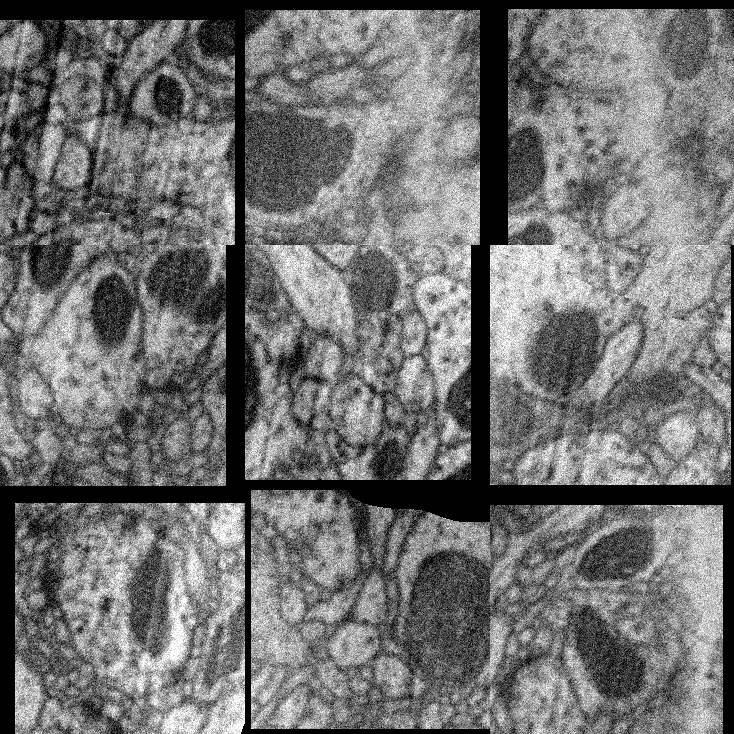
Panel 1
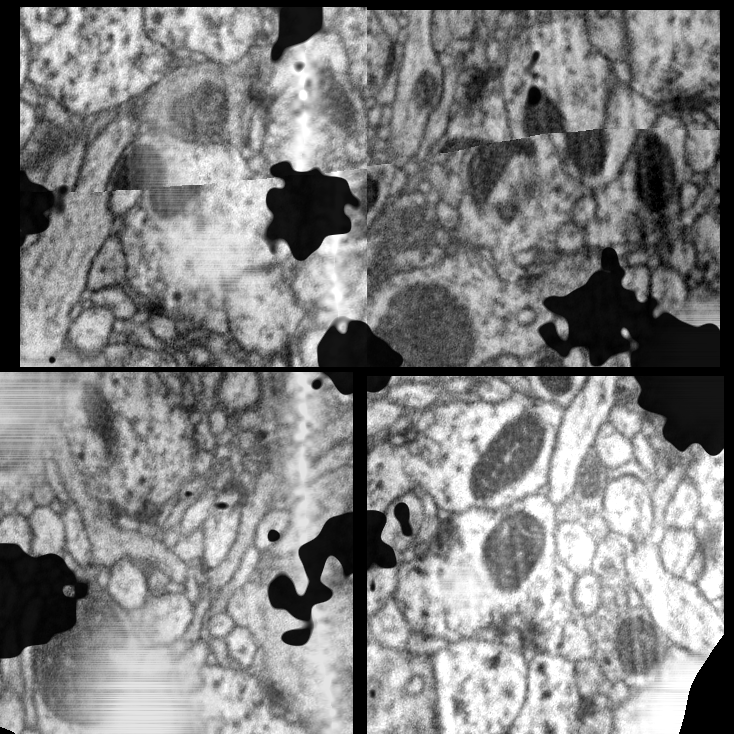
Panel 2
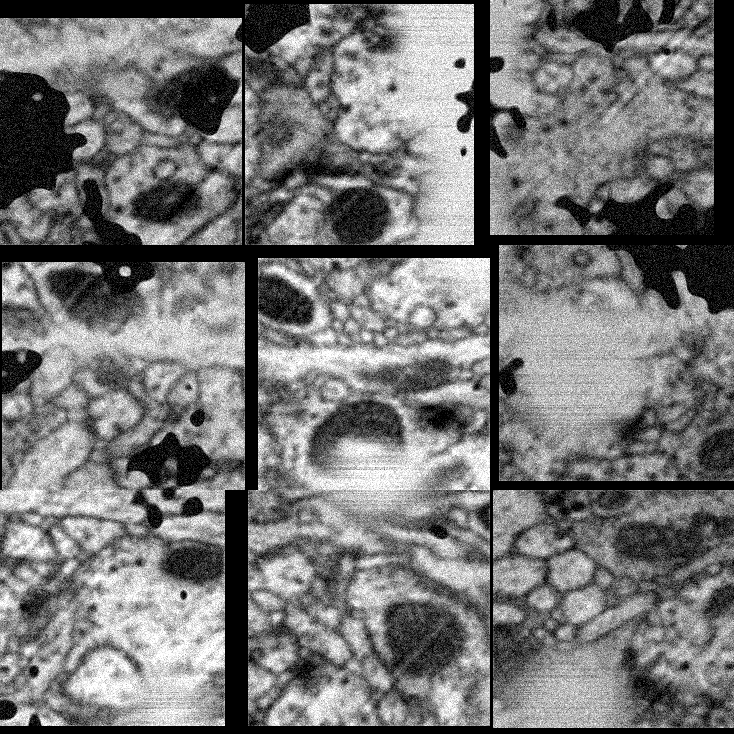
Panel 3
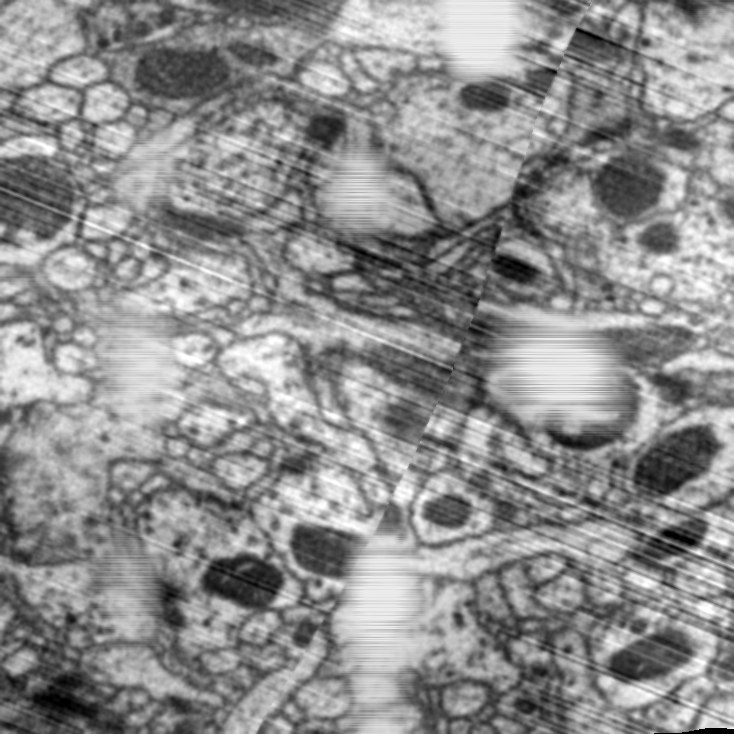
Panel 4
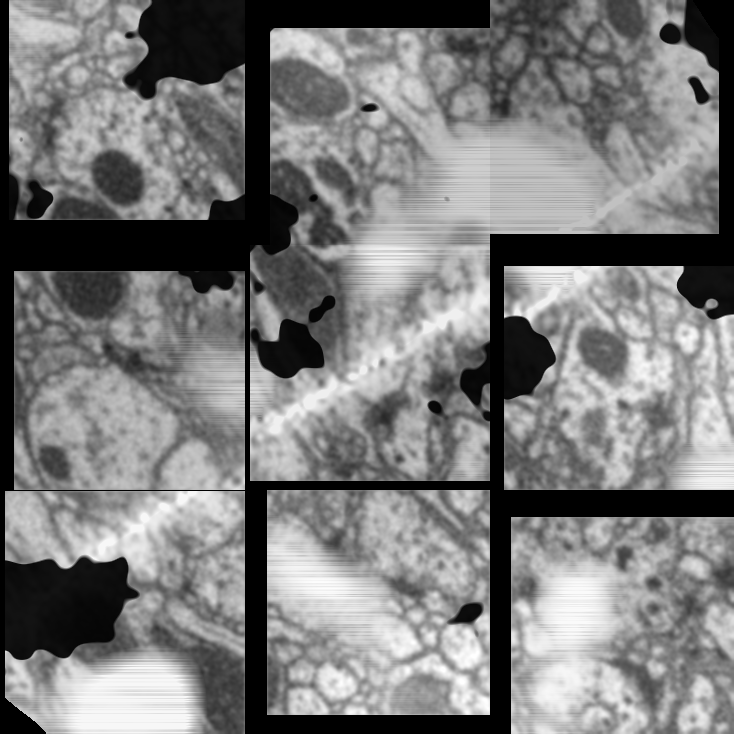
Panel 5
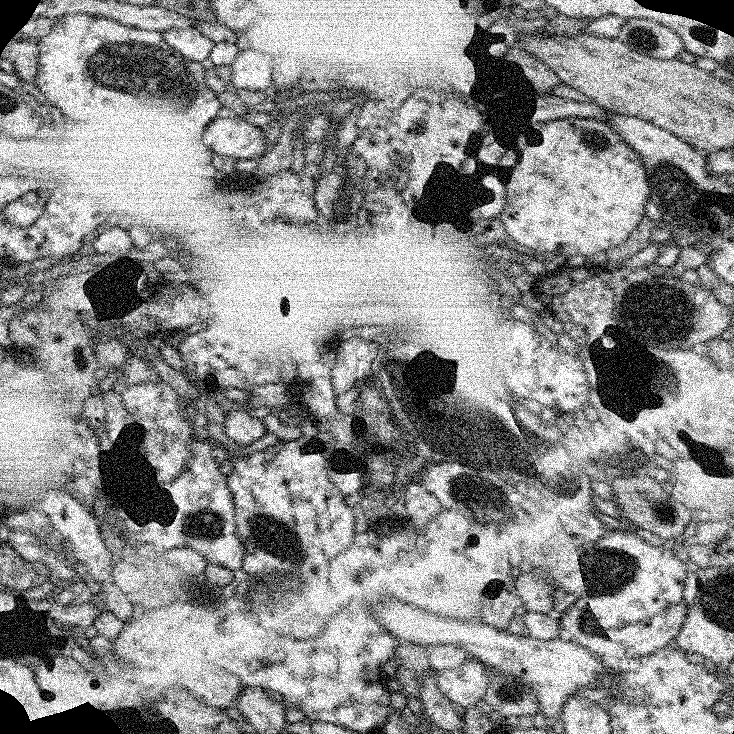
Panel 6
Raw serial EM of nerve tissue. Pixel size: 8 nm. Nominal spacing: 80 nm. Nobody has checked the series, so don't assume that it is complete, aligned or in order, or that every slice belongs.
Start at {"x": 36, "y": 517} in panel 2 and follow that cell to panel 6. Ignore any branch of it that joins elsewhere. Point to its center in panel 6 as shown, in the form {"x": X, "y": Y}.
{"x": 252, "y": 69}

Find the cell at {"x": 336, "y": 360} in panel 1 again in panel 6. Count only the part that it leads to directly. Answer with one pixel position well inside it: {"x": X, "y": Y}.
{"x": 205, "y": 682}

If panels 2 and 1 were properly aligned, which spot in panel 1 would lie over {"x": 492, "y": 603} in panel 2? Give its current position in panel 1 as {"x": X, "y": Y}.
{"x": 546, "y": 123}

